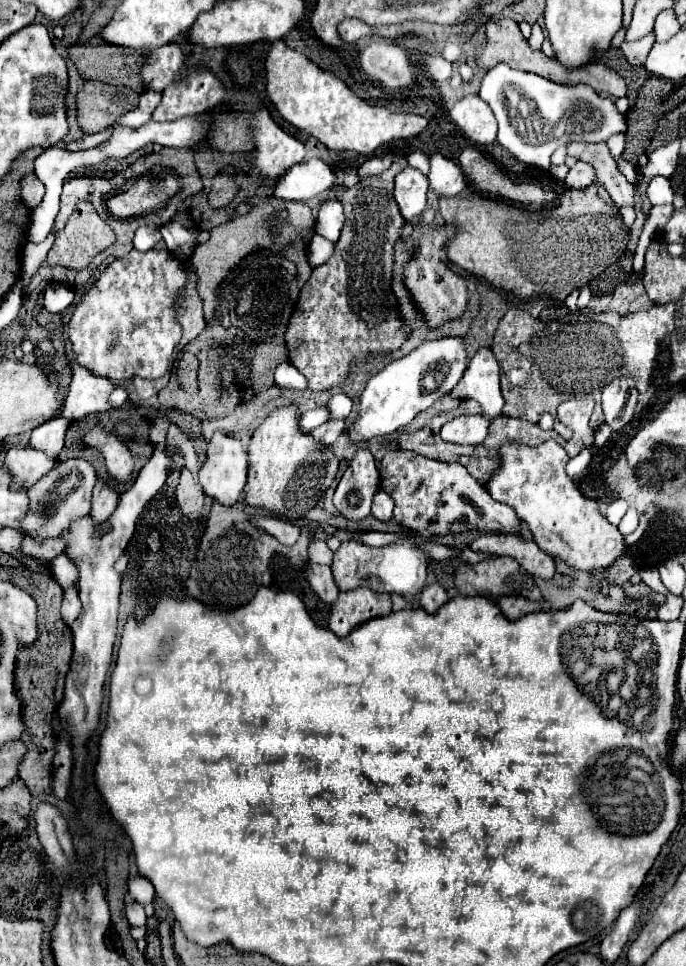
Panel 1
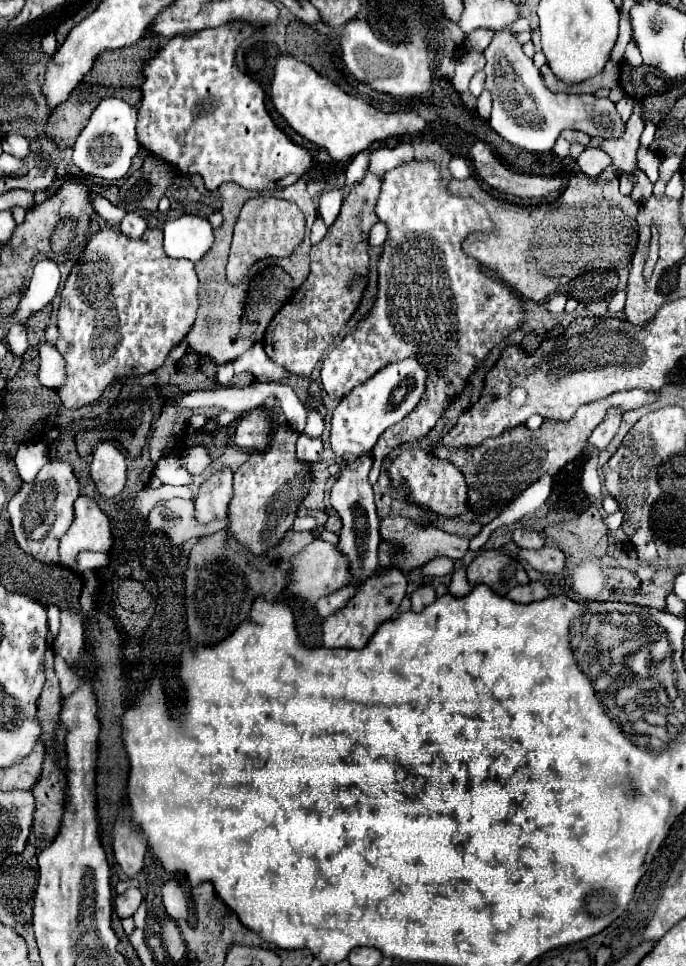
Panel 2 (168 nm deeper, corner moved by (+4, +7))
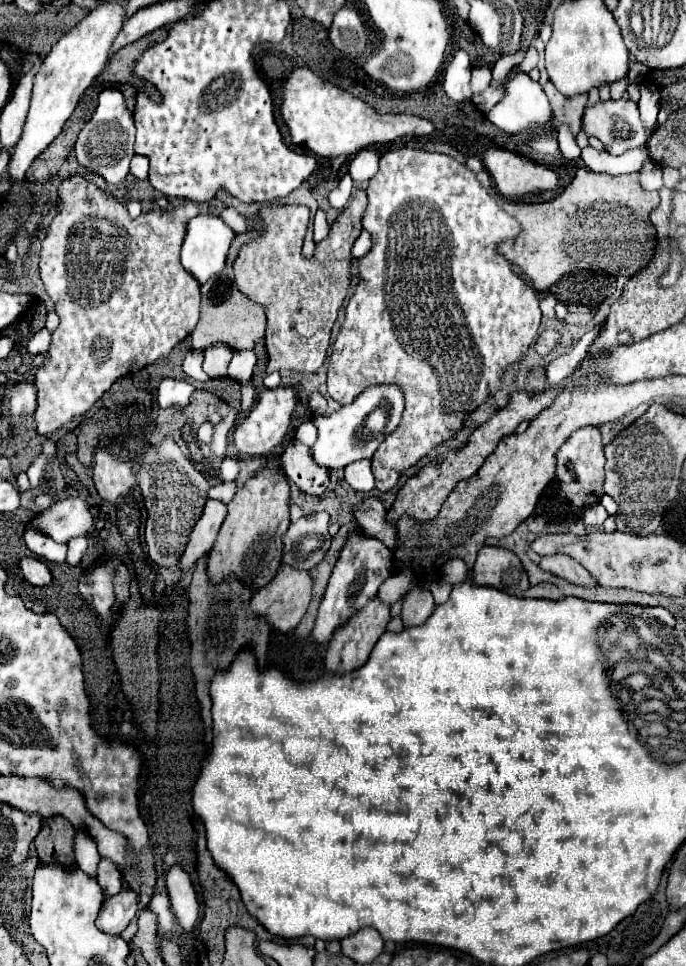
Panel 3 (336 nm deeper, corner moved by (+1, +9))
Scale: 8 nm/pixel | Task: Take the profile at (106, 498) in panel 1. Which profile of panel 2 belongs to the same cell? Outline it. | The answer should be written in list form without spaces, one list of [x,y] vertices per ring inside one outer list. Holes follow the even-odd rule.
[[[86,496],[74,502],[74,520],[59,543],[59,563],[74,568],[74,558],[82,550],[108,552],[112,546],[110,522],[106,514]]]

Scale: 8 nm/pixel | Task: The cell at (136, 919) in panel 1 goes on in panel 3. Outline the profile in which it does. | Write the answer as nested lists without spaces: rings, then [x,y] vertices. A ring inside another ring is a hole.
[[[125,886],[119,894],[107,898],[97,916],[97,928],[105,934],[121,934],[137,914],[137,892]]]

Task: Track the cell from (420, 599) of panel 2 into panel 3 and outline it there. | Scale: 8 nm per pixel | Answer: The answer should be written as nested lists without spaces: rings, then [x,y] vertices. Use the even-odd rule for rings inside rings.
[[[411,588],[403,600],[403,608],[401,608],[401,618],[403,618],[403,626],[419,626],[423,624],[431,612],[435,610],[435,600],[431,596],[429,590],[421,590],[421,588]]]

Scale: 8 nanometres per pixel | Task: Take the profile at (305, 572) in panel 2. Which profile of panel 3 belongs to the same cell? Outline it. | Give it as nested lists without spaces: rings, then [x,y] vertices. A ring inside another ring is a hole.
[[[283,564],[279,568],[279,572],[275,574],[275,578],[253,596],[251,610],[255,614],[263,614],[273,628],[277,628],[281,632],[291,632],[307,614],[307,608],[309,608],[311,598],[313,598],[313,582],[315,580],[313,580],[311,572],[295,570],[293,566]]]

